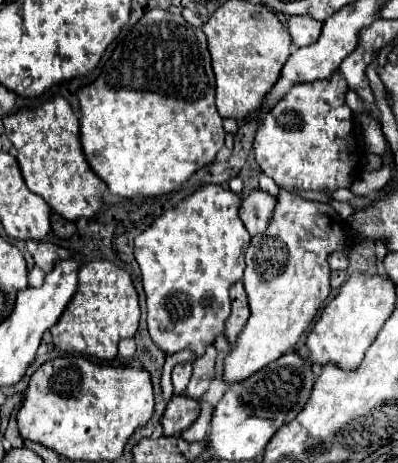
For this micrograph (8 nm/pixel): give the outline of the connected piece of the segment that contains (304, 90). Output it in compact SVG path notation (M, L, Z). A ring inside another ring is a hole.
M335 73L331 79L295 85L261 121L255 133L255 159L265 175L279 187L339 189L349 187L355 173L353 113L345 103L347 81Z

